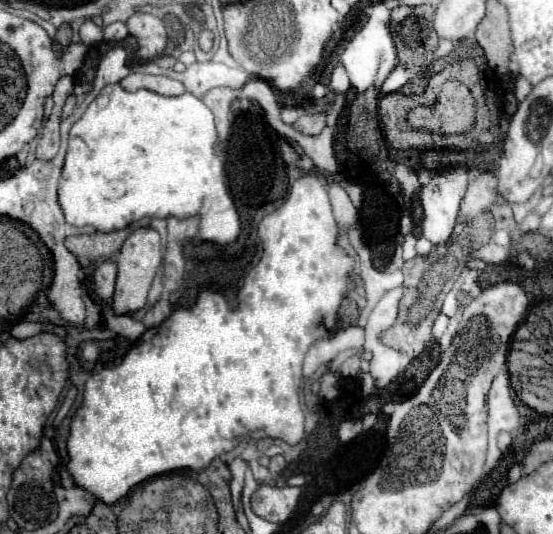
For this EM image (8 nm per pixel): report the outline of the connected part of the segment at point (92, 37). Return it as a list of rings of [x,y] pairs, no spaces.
[[[86,20],[82,26],[80,26],[80,38],[86,46],[94,44],[103,40],[103,30],[99,26],[96,26],[92,20]]]

